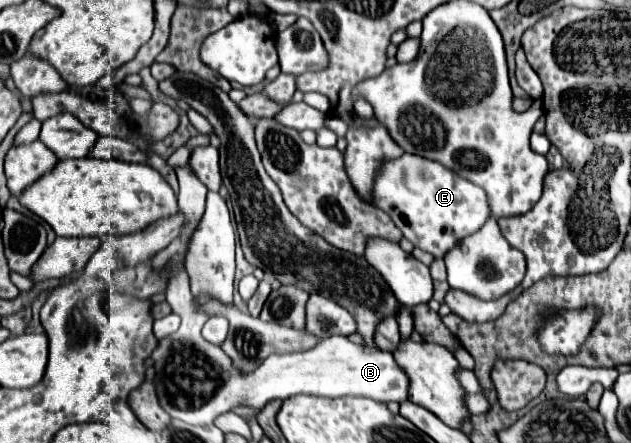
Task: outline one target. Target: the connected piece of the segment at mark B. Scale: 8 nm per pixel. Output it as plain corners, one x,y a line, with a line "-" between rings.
183,268
175,270
169,288
167,302
173,312
181,318
181,326
175,334
159,340
159,346
151,354
155,360
155,388
163,410
181,422
193,426
205,426
215,416
229,412
231,408
245,404
263,408
269,400
291,398
295,394
315,396
363,396
375,402
405,402
407,396
407,374
395,364
393,354
385,350
363,348
347,340
347,336
327,336
315,344
315,348
293,354
271,354
255,372
241,376
229,356
215,344
209,344
201,336
205,324
205,312
195,304
189,290
189,276

